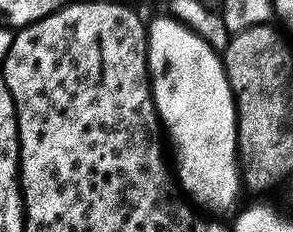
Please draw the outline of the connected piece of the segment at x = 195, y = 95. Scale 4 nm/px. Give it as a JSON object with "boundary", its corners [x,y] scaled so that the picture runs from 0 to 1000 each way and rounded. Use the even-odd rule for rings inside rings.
{"boundary":[[[567,69],[509,99],[498,280],[512,289],[512,392],[526,418],[539,517],[553,530],[577,642],[587,651],[587,733],[611,806],[693,909],[727,914],[744,931],[758,931],[768,905],[795,909],[816,884],[812,832],[829,832],[833,819],[812,707],[812,474],[799,457],[799,401],[747,220],[730,216],[631,99],[590,69]]]}

